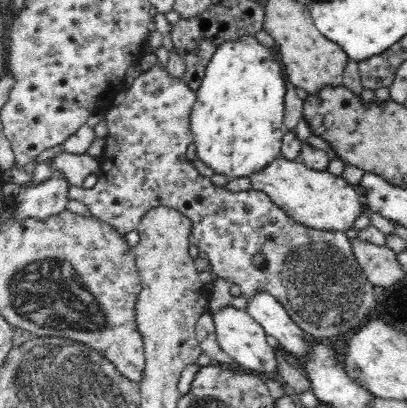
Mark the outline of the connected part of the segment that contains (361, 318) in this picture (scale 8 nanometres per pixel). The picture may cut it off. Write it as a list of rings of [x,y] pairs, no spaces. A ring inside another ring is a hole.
[[[154,65],[149,71],[142,72],[133,83],[125,87],[125,99],[123,99],[123,105],[113,105],[105,111],[105,120],[108,125],[109,133],[104,137],[105,144],[100,159],[100,169],[97,171],[98,179],[94,187],[91,189],[85,189],[83,187],[77,188],[70,184],[68,189],[68,199],[75,199],[79,203],[86,205],[91,214],[105,223],[116,229],[120,235],[127,235],[129,231],[135,231],[138,229],[138,224],[141,218],[150,210],[159,206],[165,206],[168,208],[176,208],[176,210],[184,214],[185,218],[192,221],[193,225],[189,236],[190,245],[195,245],[200,251],[207,253],[207,262],[213,266],[213,273],[219,278],[227,280],[231,284],[238,285],[241,288],[241,294],[249,300],[254,296],[257,296],[260,292],[267,292],[269,296],[276,298],[280,301],[281,306],[285,307],[285,310],[289,313],[290,318],[298,325],[298,327],[307,335],[313,338],[330,338],[333,335],[343,335],[347,331],[353,331],[360,327],[371,315],[373,310],[376,309],[376,296],[374,286],[366,279],[364,271],[357,263],[357,258],[353,255],[351,249],[350,238],[341,231],[327,231],[325,229],[313,229],[309,226],[297,223],[292,217],[289,217],[285,210],[281,209],[277,204],[271,201],[269,195],[265,195],[263,192],[257,190],[246,190],[239,192],[231,192],[221,185],[215,185],[209,177],[201,176],[195,168],[193,168],[193,160],[189,160],[189,157],[185,156],[187,147],[193,143],[192,133],[190,130],[190,113],[195,103],[195,92],[185,83],[184,78],[171,77],[171,74],[167,72],[166,67],[161,65]],[[256,253],[262,253],[266,257],[266,262],[260,267],[254,267],[253,256]]]

